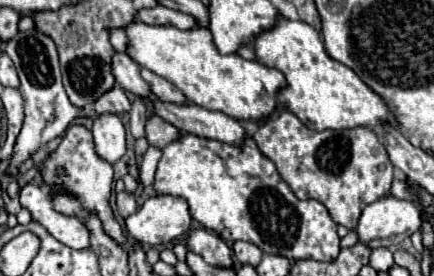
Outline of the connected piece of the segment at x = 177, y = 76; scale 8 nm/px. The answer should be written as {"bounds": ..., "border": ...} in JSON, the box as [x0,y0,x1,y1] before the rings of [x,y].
{"bounds":[126,21,286,121],"border":[[[138,21],[128,25],[126,33],[132,43],[128,55],[136,63],[174,83],[194,105],[222,111],[236,121],[268,119],[278,105],[278,93],[286,87],[286,79],[278,69],[270,69],[258,61],[246,61],[238,53],[222,55],[208,29],[198,27],[192,31],[180,31],[172,25],[156,27]]]}

